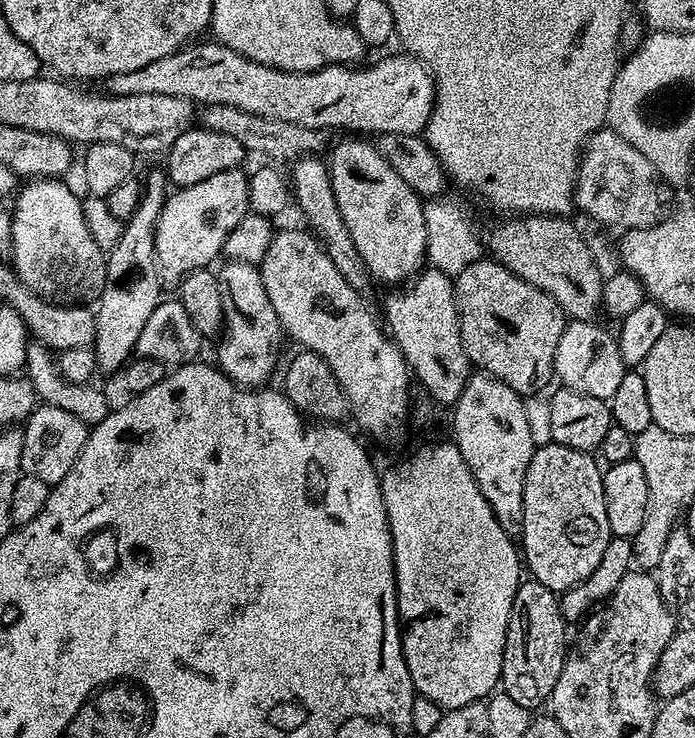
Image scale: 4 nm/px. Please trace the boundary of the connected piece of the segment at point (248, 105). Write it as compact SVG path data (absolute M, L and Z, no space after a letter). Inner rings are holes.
M215 42L193 43L179 48L166 58L158 58L142 66L139 70L126 70L126 74L106 76L102 81L103 91L110 96L130 94L166 94L174 98L186 98L197 106L221 104L246 110L250 114L262 114L262 118L278 118L282 122L294 122L307 128L349 128L352 132L372 132L371 134L406 134L418 136L428 126L432 108L436 104L436 81L421 60L407 54L384 56L373 64L349 66L331 64L313 72L283 72L265 64L254 62L234 50Z

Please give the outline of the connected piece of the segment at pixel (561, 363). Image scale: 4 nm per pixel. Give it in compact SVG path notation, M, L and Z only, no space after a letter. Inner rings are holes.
M569 319L562 330L562 338L558 338L558 350L554 354L554 376L563 387L578 390L578 394L590 394L590 398L602 398L611 401L614 390L618 390L626 371L622 356L618 350L618 342L613 333L599 328L592 320Z

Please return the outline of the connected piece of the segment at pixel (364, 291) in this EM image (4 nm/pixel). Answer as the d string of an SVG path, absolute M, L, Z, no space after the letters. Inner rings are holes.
M305 156L303 160L295 161L291 165L295 199L297 196L301 206L308 211L313 224L311 227L318 233L325 254L330 258L330 262L334 262L334 266L338 266L350 290L354 290L365 298L371 298L376 292L377 285L368 275L368 269L364 267L358 249L354 246L354 238L350 238L350 230L346 230L346 222L342 222L342 214L338 214L338 202L334 202L334 186L328 173L329 165L325 161L323 164L322 161L323 159L315 156ZM294 179L296 179L296 184Z

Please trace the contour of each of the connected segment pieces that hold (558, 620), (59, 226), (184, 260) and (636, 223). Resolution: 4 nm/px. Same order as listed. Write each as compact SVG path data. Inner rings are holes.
M528 578L520 583L514 594L514 606L510 606L510 622L506 630L506 646L502 658L500 671L500 684L502 691L510 694L518 706L526 706L536 710L539 704L547 705L552 698L552 691L558 682L558 674L562 674L564 659L568 656L570 636L568 640L569 621L564 619L560 609L560 596L551 592L542 582Z
M32 178L27 181L28 184L19 189L15 193L14 200L15 206L11 209L12 216L12 230L13 230L13 244L12 244L12 257L11 263L14 265L14 271L24 285L30 290L34 290L46 300L53 302L92 302L99 297L100 291L104 288L106 282L106 256L105 253L100 251L99 246L94 242L94 238L90 238L90 230L86 230L86 218L84 217L84 205L81 197L75 196L70 189L64 185L65 181L60 178Z
M240 168L222 170L222 174L213 174L195 186L176 188L164 201L152 244L156 248L156 266L165 285L179 285L189 272L207 269L211 265L208 263L223 253L230 230L250 211L248 178L249 173Z
M607 126L588 139L580 154L580 169L576 171L574 204L592 220L609 224L619 230L651 228L665 215L665 181L654 166L629 142L620 138Z

